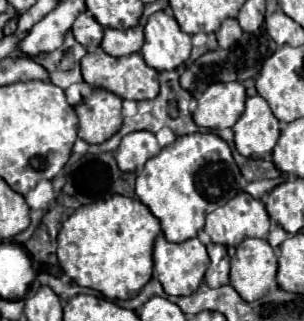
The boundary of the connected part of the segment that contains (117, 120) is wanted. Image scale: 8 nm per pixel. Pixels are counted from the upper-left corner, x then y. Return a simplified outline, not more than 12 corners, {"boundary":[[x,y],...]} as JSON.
{"boundary":[[95,88],[75,106],[79,138],[101,144],[123,126],[121,98]]}

